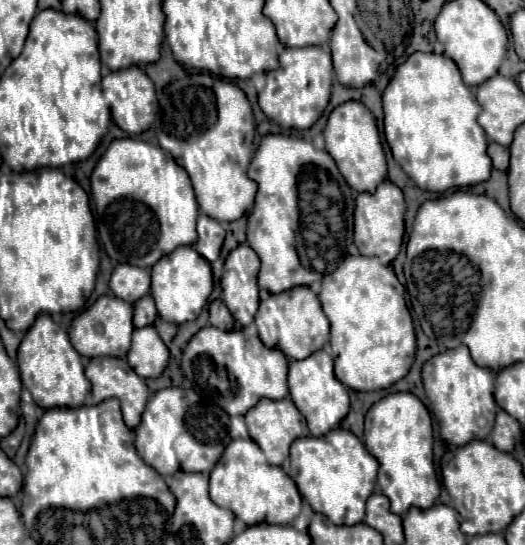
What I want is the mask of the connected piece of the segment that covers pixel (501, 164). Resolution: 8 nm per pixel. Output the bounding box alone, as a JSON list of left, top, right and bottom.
[487,142,509,170]

